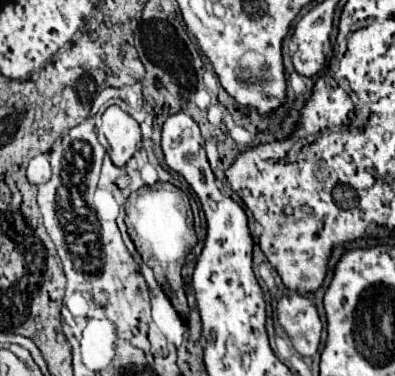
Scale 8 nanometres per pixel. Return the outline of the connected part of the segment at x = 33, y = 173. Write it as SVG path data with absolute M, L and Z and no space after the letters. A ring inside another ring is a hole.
M37 155L31 159L27 167L27 179L31 185L39 185L49 181L51 177L51 167L49 167L49 157L47 155Z

